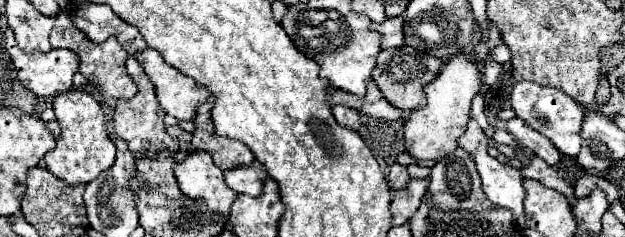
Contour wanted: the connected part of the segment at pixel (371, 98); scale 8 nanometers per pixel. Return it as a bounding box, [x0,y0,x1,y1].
[329,82,403,120]

